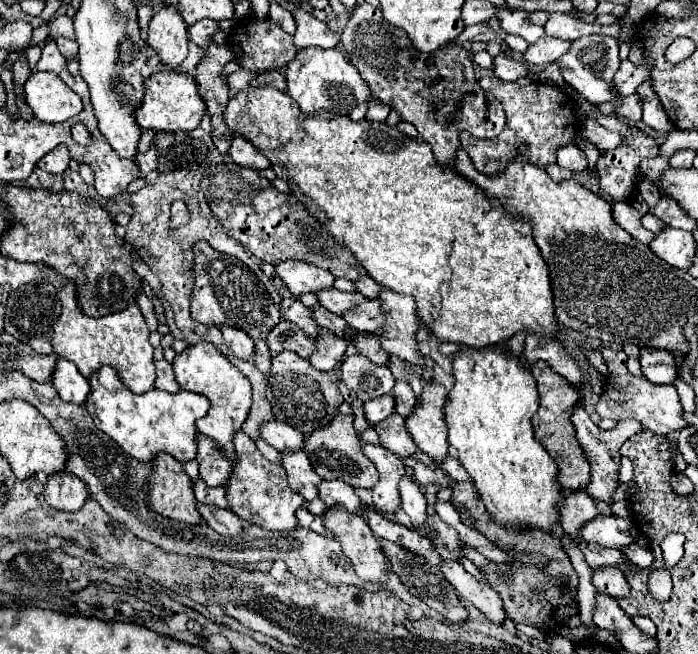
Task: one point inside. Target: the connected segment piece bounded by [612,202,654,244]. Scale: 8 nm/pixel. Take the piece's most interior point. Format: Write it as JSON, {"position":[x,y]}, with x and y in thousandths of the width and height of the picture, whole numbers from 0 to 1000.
{"position":[891,324]}

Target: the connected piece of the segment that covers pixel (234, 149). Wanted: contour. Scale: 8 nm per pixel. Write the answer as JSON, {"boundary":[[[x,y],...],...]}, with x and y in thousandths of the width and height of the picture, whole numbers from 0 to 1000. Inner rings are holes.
{"boundary":[[[344,208],[332,211],[332,223],[327,229],[327,239],[332,242],[332,248],[338,248],[341,254],[350,254],[350,257],[361,257],[361,260],[387,257],[387,248],[381,245],[381,239],[367,232],[367,226]]]}

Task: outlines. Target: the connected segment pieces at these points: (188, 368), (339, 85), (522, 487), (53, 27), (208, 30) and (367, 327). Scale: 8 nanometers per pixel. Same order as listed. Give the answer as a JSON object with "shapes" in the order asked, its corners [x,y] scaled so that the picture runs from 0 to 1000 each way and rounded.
{"shapes":[[[[287,523],[278,529],[269,529],[261,541],[255,541],[246,554],[249,563],[249,575],[252,584],[258,587],[261,596],[269,599],[281,599],[289,602],[301,612],[301,627],[292,639],[281,642],[281,657],[298,670],[304,670],[312,679],[315,694],[321,694],[327,703],[338,703],[335,694],[335,679],[332,679],[332,667],[338,657],[347,654],[358,618],[361,618],[361,593],[358,584],[344,572],[341,563],[335,563],[332,557],[327,557],[327,550],[321,547],[321,541],[315,535],[309,535],[309,529],[304,529],[301,523]]],[[[461,73],[427,76],[427,83],[410,98],[407,116],[413,128],[410,141],[441,174],[450,174],[461,165],[476,168],[481,174],[501,174],[507,162],[524,156],[533,147],[527,128],[521,128],[513,107],[496,92],[496,86],[487,76],[461,76]]],[[[716,529],[673,535],[673,544],[665,544],[662,532],[650,541],[648,563],[653,584],[636,621],[642,676],[648,685],[653,685],[662,713],[679,734],[685,758],[696,771],[696,780],[705,783],[705,792],[716,804],[751,801],[748,807],[777,807],[782,813],[791,813],[791,804],[799,801],[797,774],[805,768],[805,746],[797,740],[797,706],[765,670],[762,636],[771,627],[771,596],[765,575],[756,566],[751,566],[739,544],[731,544],[731,538]]],[[[83,24],[69,40],[72,40],[72,58],[74,61],[80,61],[83,55],[97,58],[97,61],[106,61],[106,31],[103,28]]],[[[287,31],[287,34],[281,34],[281,37],[275,37],[275,40],[269,43],[269,55],[272,55],[272,61],[281,64],[284,70],[295,73],[298,64],[301,64],[301,55],[304,55],[309,46],[312,46],[312,34],[307,34],[307,31]]],[[[524,459],[519,465],[513,465],[510,471],[501,471],[499,477],[490,480],[490,486],[496,489],[496,495],[510,505],[510,508],[539,508],[550,498],[550,483],[544,477],[544,462],[539,459]]]]}

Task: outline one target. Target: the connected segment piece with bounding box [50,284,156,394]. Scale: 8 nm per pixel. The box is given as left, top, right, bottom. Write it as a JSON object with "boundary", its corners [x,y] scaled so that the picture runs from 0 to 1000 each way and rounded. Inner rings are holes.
{"boundary":[[[103,434],[86,437],[83,456],[89,462],[89,477],[83,483],[83,492],[77,495],[77,511],[74,511],[74,532],[83,544],[103,550],[117,575],[129,575],[138,563],[143,560],[160,560],[166,572],[172,575],[172,584],[181,587],[183,596],[192,602],[206,602],[221,593],[221,532],[212,523],[215,505],[206,492],[206,483],[195,465],[186,465],[178,477],[166,477],[158,483],[146,486],[126,486],[123,480],[115,477],[109,465],[109,446]]]}

